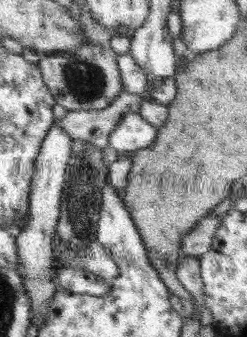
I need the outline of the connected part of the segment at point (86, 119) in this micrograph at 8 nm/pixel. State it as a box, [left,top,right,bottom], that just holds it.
[54,91,144,146]

